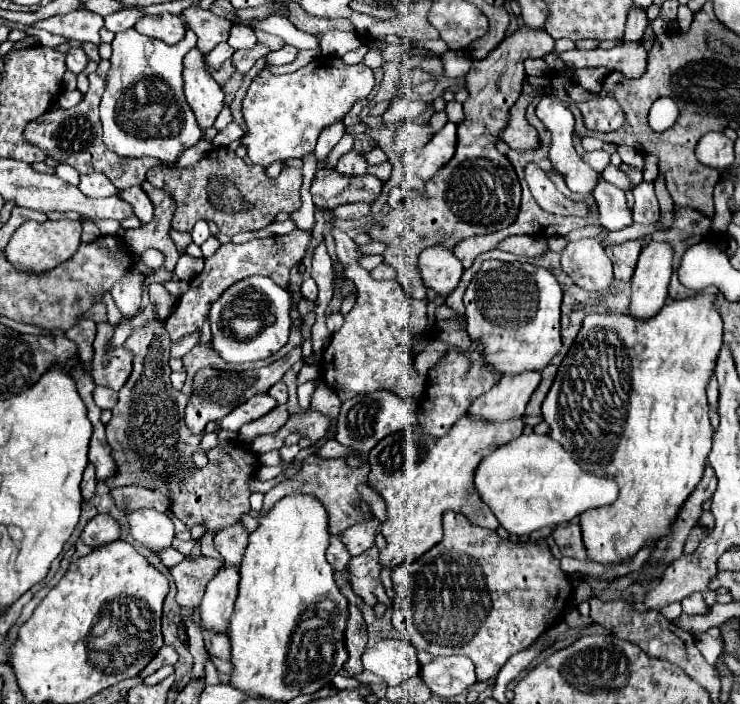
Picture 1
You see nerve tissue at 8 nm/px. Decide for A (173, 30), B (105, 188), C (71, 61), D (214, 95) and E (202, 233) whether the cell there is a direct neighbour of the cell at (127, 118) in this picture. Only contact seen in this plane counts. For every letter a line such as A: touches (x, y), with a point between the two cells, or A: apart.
A: touches (160, 39)
B: apart
C: apart
D: touches (184, 93)
E: apart

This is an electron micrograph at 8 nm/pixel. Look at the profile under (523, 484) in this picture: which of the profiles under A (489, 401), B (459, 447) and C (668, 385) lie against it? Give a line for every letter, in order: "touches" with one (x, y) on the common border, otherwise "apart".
A: apart
B: touches (474, 481)
C: touches (588, 470)

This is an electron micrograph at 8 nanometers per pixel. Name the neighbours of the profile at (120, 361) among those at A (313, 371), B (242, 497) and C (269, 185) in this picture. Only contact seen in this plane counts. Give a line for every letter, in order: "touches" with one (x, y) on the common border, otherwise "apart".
A: apart
B: touches (131, 366)
C: apart

